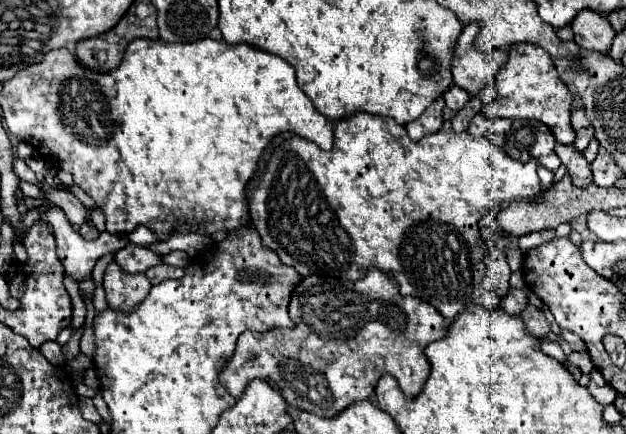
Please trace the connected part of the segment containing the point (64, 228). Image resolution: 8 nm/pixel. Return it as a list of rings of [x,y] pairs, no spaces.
[[[58,207],[46,211],[46,221],[52,225],[52,233],[56,237],[58,257],[64,267],[64,273],[76,283],[92,275],[92,269],[100,257],[108,253],[116,253],[122,247],[130,245],[130,239],[126,235],[112,235],[108,231],[102,233],[96,241],[82,239],[80,233],[66,219],[64,211]]]

